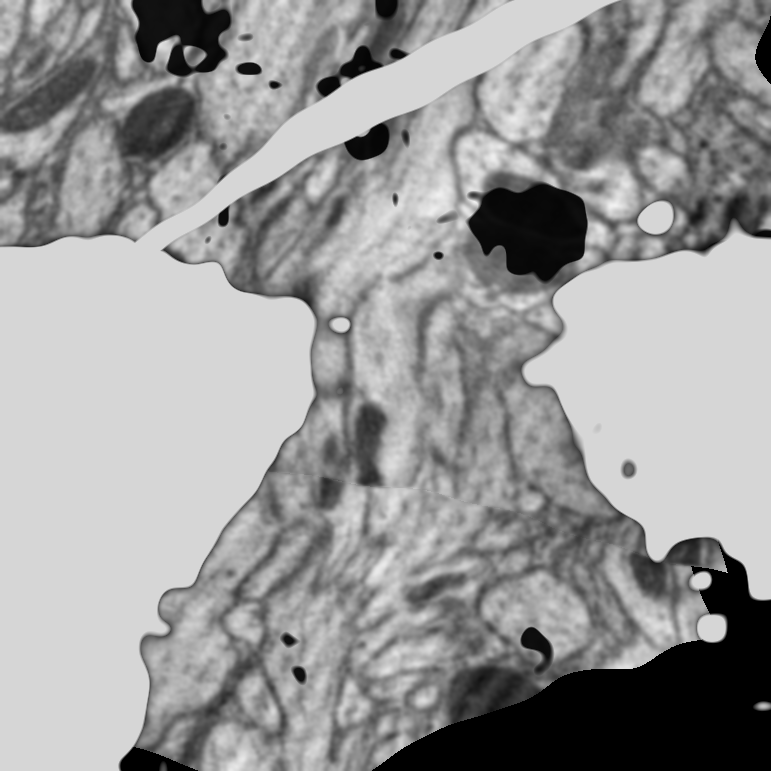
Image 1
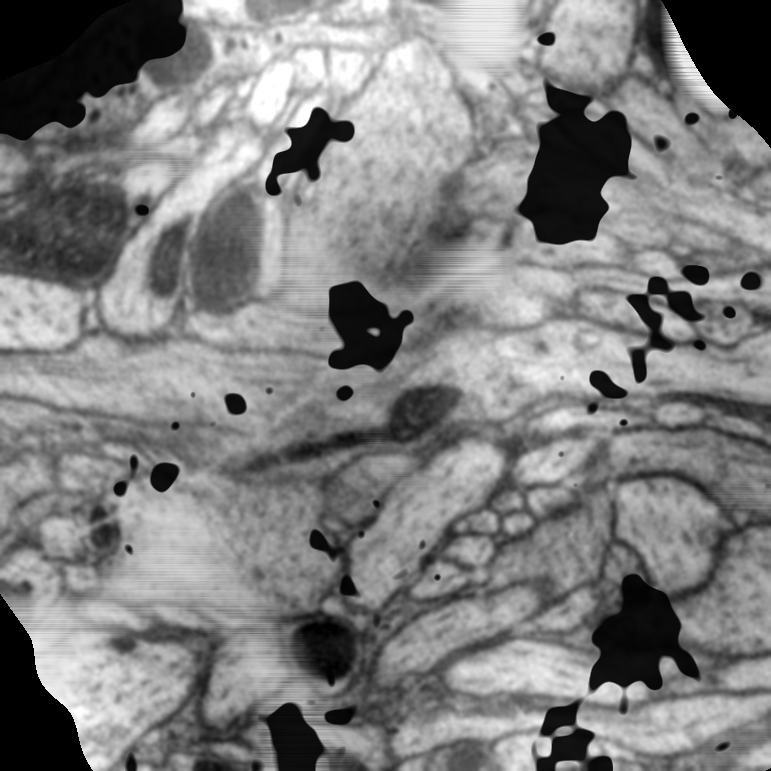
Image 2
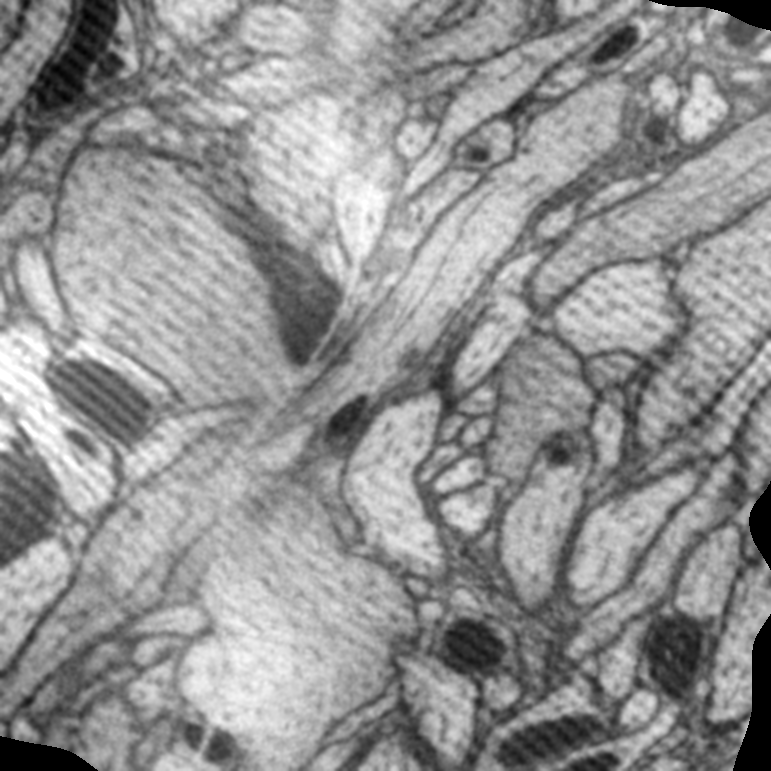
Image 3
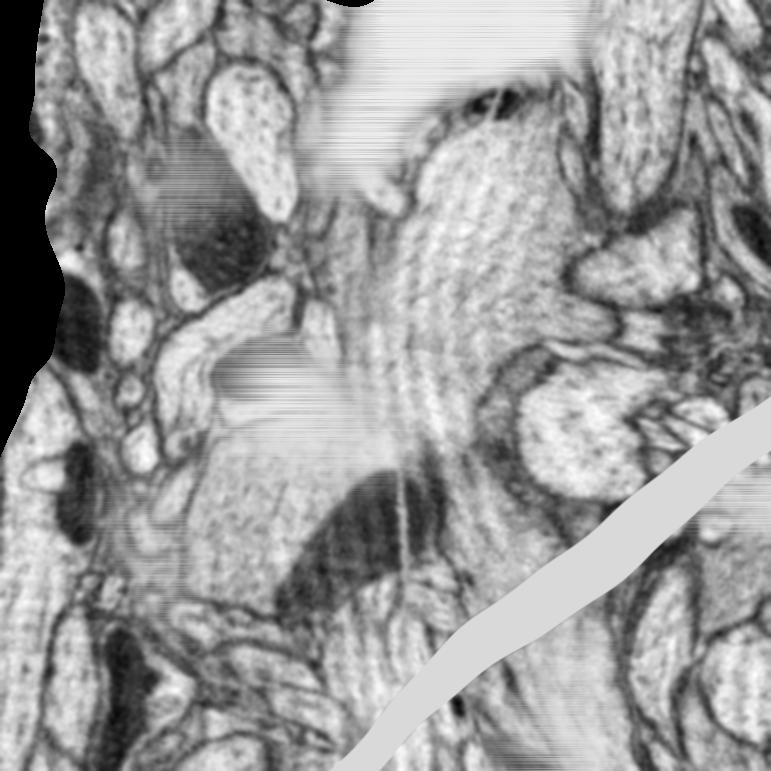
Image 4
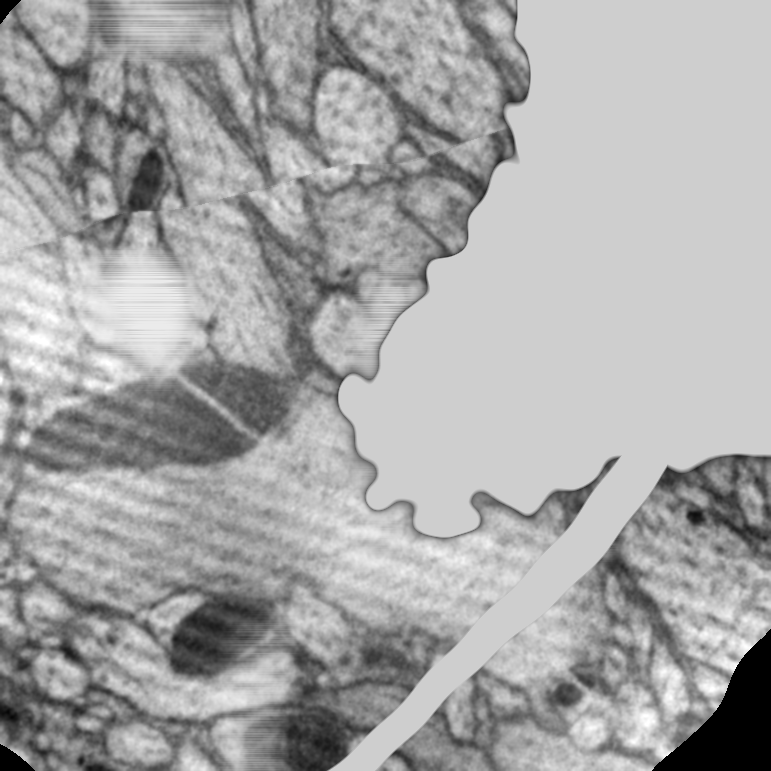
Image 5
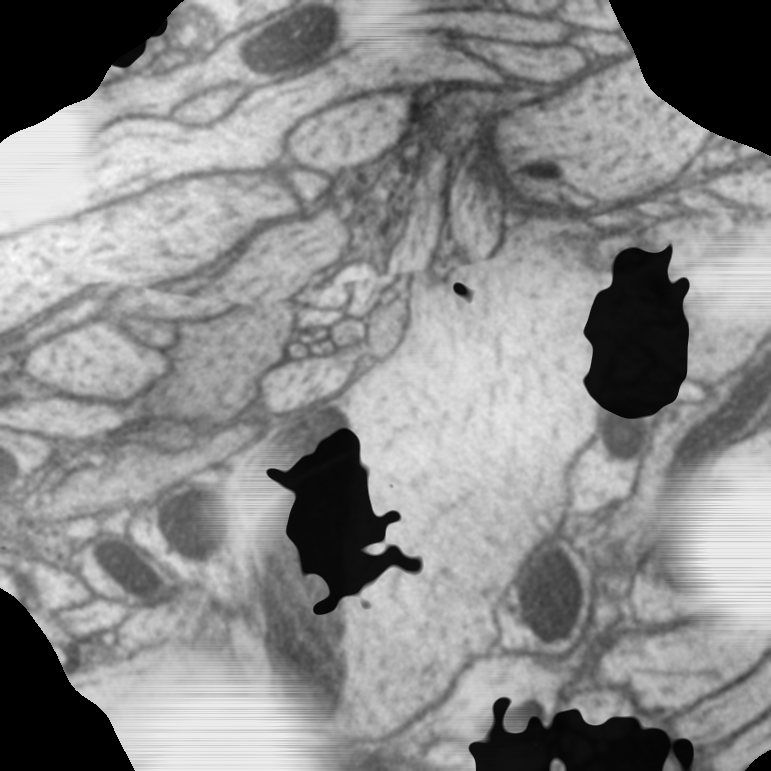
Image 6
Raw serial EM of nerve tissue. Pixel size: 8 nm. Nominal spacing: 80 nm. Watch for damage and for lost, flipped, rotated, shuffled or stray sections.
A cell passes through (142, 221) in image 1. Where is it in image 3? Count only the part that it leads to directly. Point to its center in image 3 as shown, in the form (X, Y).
(468, 510)

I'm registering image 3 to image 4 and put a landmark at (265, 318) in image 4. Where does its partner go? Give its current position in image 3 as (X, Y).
(76, 447)

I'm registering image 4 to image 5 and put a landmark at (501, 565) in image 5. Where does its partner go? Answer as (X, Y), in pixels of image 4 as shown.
(483, 205)

